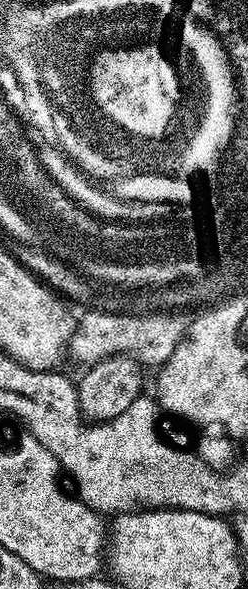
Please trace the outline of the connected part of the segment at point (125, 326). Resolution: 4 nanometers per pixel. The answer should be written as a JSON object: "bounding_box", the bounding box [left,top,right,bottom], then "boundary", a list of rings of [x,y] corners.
{"bounding_box":[68,310,186,367],"boundary":[[[90,310],[78,320],[76,329],[68,343],[68,352],[84,365],[92,365],[117,355],[132,356],[142,366],[160,367],[167,363],[176,351],[177,345],[186,336],[184,323],[173,313],[153,315],[109,314],[104,311]]]}

